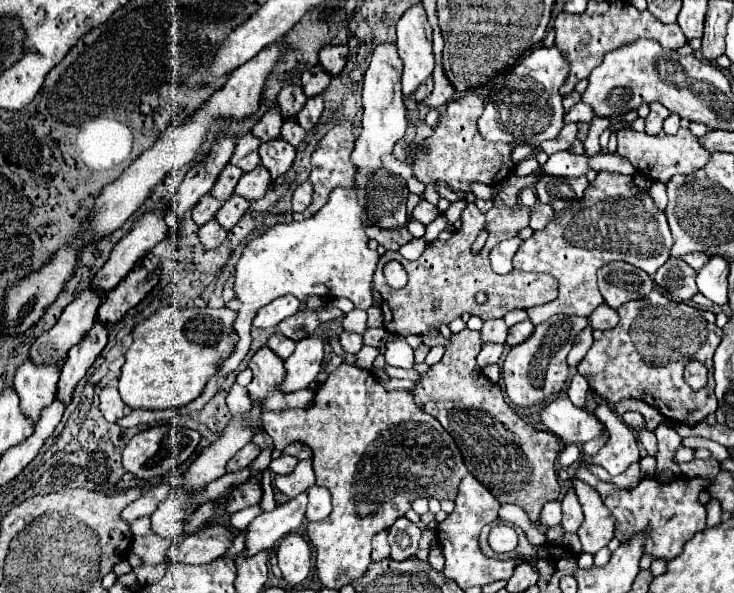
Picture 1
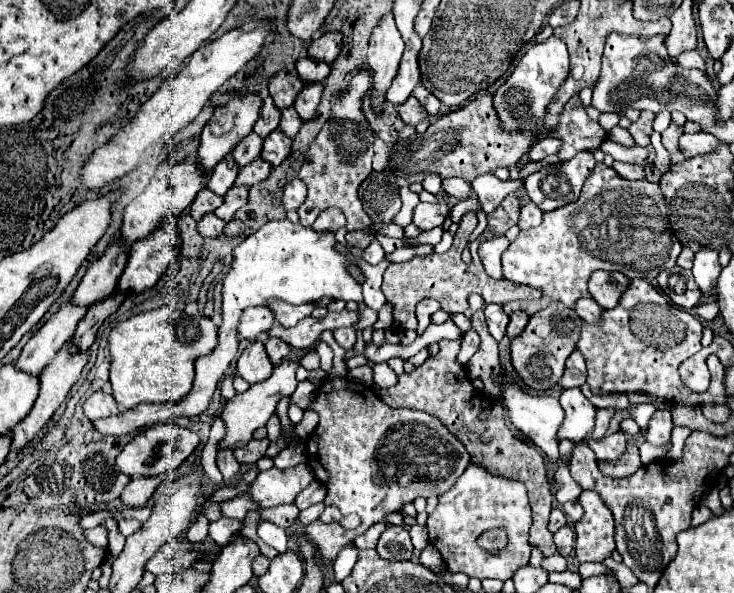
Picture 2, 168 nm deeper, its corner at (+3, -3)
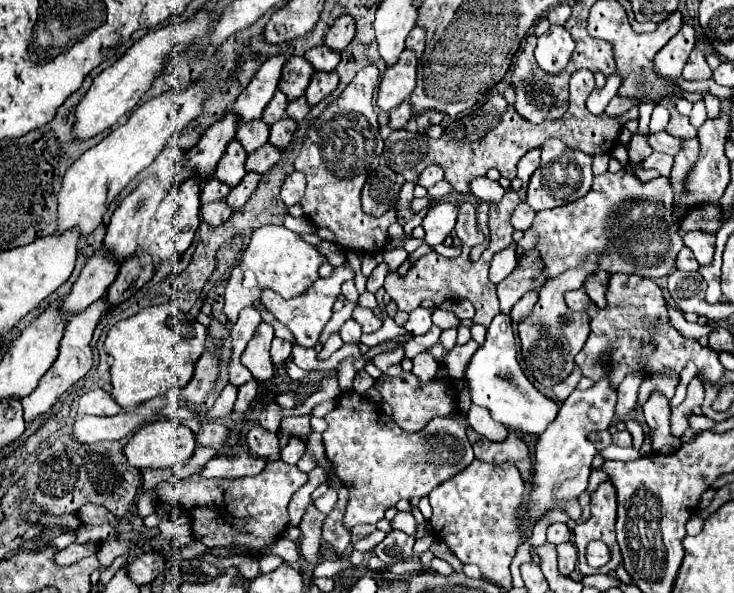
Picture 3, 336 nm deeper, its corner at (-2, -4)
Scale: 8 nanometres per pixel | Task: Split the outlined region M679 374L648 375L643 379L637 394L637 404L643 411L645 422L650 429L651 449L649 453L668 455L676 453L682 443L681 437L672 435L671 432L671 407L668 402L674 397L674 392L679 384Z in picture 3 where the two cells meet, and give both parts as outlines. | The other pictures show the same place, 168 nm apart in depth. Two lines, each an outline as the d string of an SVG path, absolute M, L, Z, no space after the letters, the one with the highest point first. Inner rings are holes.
M679 374L648 375L643 379L637 394L637 404L640 408L647 401L651 393L661 393L668 402L674 397L674 392L679 384Z
M658 392L651 393L641 409L646 418L646 425L650 429L652 447L649 453L656 455L676 453L683 443L681 437L672 435L671 407L666 396Z

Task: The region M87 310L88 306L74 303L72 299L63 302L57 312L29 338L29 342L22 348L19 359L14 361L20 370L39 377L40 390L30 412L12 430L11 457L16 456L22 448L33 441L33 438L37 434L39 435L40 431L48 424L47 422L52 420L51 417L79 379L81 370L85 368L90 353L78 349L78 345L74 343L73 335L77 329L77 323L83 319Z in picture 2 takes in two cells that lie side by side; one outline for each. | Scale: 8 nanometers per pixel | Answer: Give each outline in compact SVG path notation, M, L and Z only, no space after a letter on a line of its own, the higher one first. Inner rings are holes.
M72 299L63 302L23 346L19 359L14 361L17 368L39 377L44 365L52 362L63 343L73 337L77 323L87 310L88 306L74 303Z
M72 337L70 340L63 343L56 353L56 356L52 357L52 362L44 365L39 376L40 390L36 397L35 404L32 405L27 416L23 417L23 420L20 420L19 424L15 425L12 430L11 457L16 456L22 448L33 441L33 438L35 438L37 434L39 435L40 431L48 424L47 422L52 420L51 417L53 417L55 411L59 408L60 404L64 402L67 394L69 394L69 391L79 379L81 370L85 368L85 364L87 364L89 357L90 353L78 349L78 345L74 343Z

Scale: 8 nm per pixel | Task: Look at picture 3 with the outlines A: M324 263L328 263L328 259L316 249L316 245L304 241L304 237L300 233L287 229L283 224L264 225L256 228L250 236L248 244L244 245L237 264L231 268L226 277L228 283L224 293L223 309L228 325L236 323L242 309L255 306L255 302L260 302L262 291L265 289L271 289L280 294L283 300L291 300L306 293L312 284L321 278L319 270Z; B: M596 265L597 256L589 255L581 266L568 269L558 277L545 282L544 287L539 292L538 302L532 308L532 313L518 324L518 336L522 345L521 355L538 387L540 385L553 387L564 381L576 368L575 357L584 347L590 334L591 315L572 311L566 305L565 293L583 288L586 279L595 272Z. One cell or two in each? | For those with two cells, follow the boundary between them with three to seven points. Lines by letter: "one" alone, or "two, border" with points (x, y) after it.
A: one
B: one

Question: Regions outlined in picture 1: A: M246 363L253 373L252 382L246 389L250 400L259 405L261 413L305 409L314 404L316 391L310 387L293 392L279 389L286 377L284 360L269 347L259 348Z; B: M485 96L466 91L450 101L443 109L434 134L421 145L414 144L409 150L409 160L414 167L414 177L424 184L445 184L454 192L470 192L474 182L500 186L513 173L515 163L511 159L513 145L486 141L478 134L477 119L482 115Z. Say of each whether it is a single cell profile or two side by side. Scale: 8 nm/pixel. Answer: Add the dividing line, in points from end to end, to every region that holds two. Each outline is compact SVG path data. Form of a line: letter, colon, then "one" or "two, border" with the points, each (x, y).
A: one
B: one

